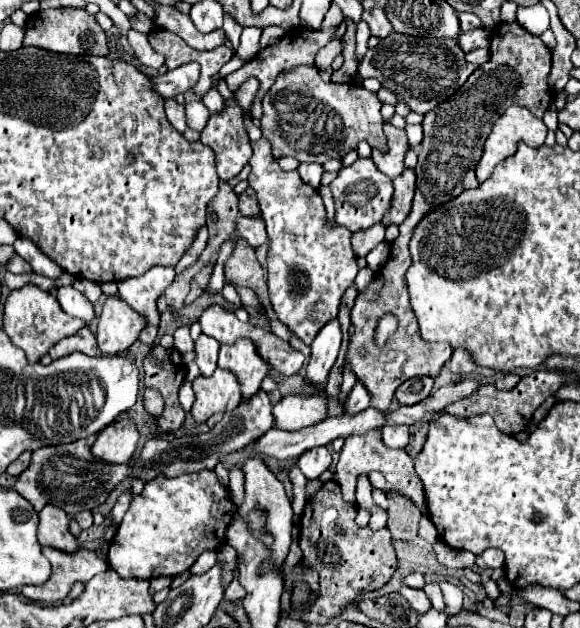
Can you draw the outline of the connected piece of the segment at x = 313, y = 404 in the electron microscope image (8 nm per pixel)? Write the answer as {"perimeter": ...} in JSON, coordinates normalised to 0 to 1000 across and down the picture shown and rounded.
{"perimeter":[[[497,627],[471,645],[474,680],[483,685],[517,685],[562,666],[562,631],[507,631]]]}

